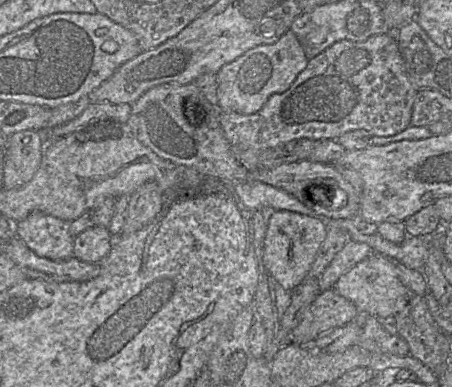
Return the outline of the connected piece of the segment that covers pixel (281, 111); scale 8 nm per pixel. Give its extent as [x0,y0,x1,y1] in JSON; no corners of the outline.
[220,31,418,149]

